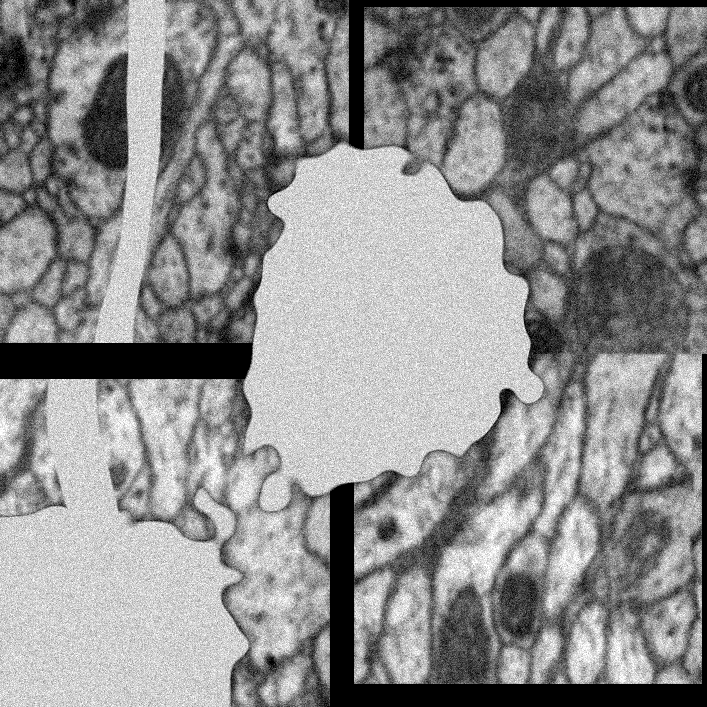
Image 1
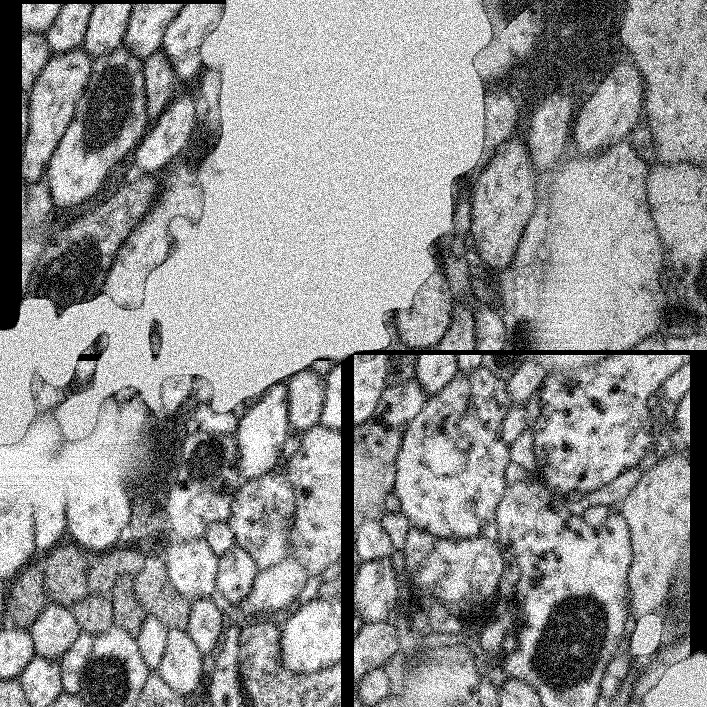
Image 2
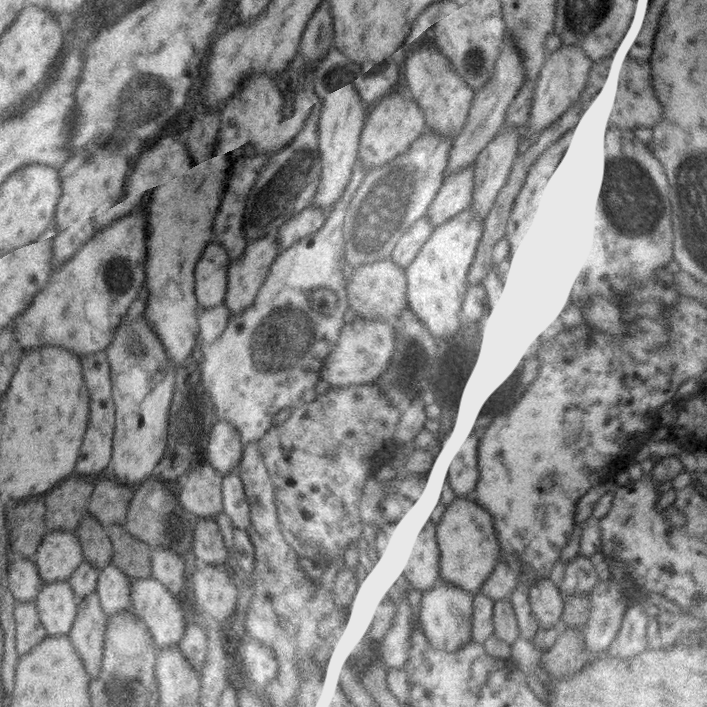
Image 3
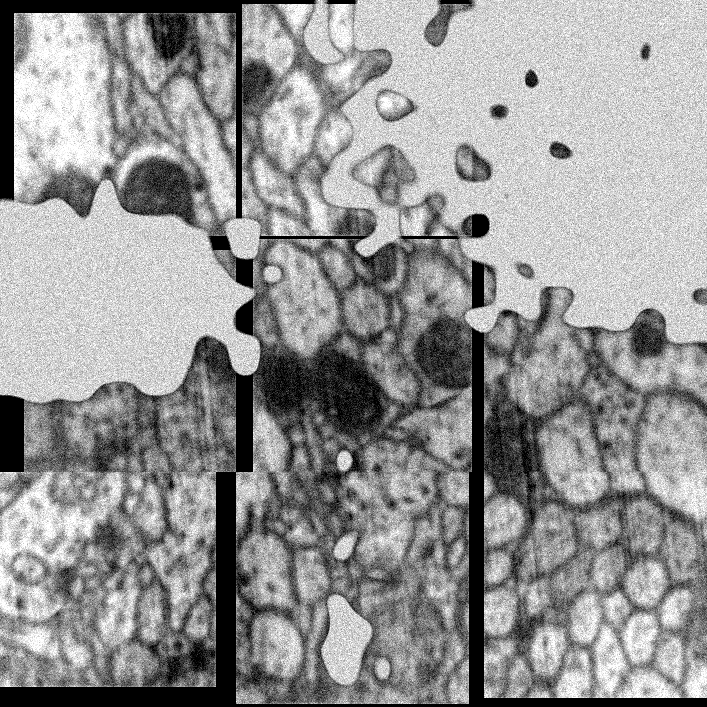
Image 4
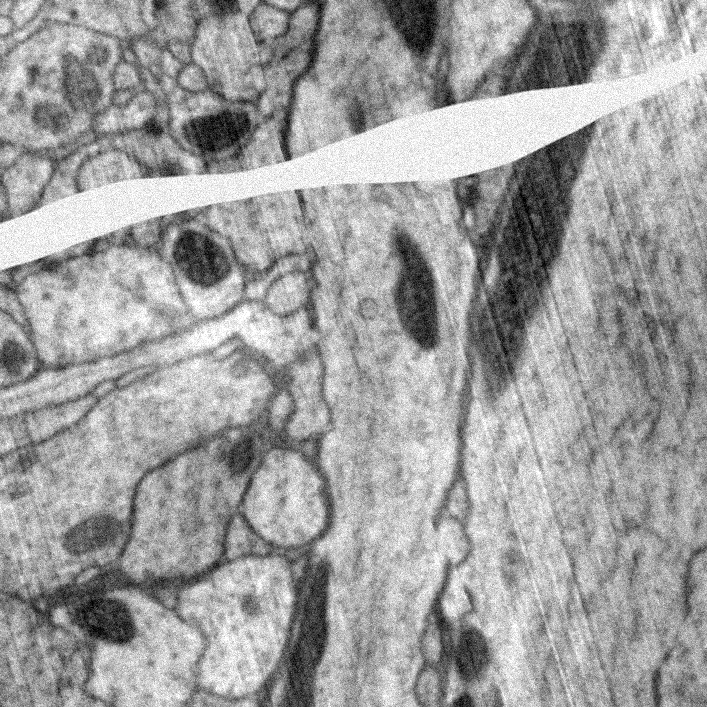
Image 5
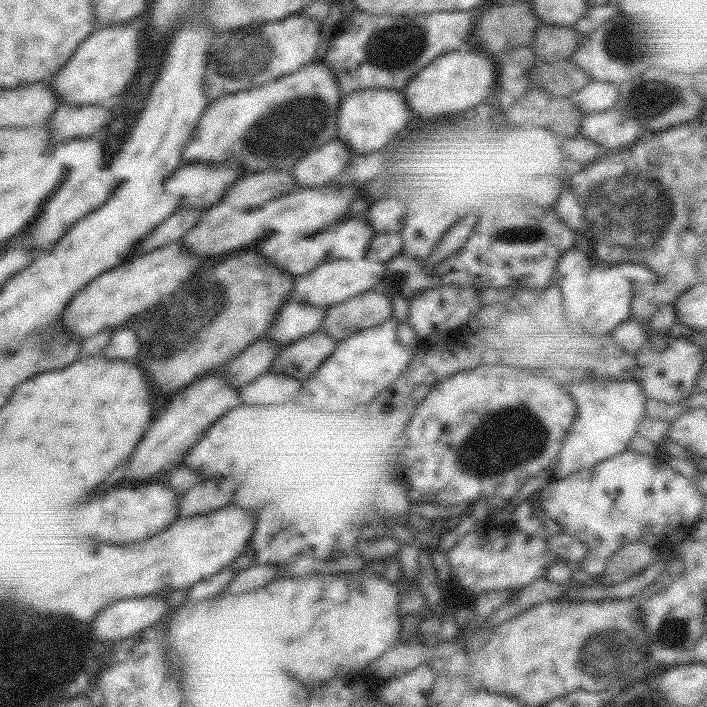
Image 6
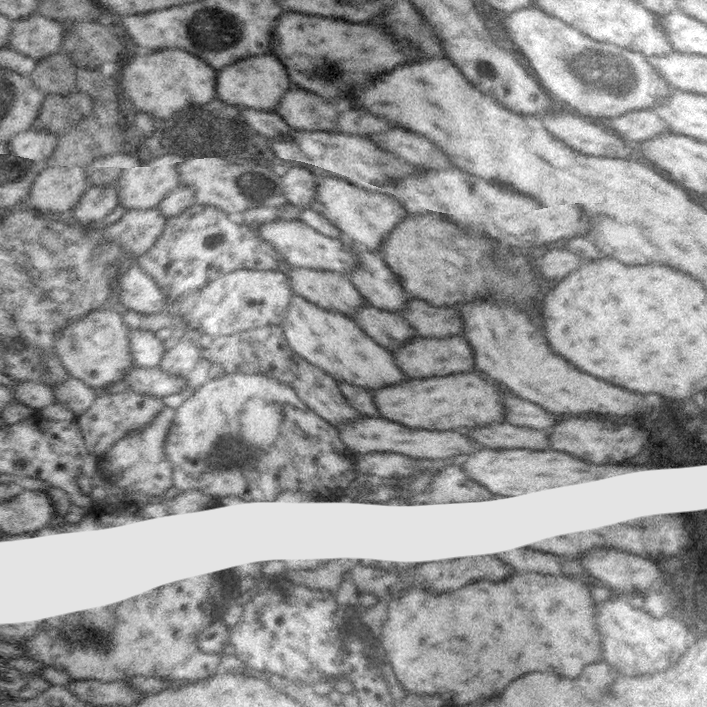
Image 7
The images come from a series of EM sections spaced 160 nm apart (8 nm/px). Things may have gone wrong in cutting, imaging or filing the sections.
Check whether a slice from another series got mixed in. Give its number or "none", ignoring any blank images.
5

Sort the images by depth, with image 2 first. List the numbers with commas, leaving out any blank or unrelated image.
2, 7, 6, 1, 4, 3

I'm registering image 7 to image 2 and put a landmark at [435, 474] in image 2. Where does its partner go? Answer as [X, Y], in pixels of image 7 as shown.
[238, 414]

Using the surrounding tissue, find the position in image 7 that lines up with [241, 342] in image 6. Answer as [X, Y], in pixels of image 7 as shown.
[459, 315]

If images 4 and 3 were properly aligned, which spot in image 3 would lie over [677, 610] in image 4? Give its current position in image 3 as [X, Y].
[20, 590]

